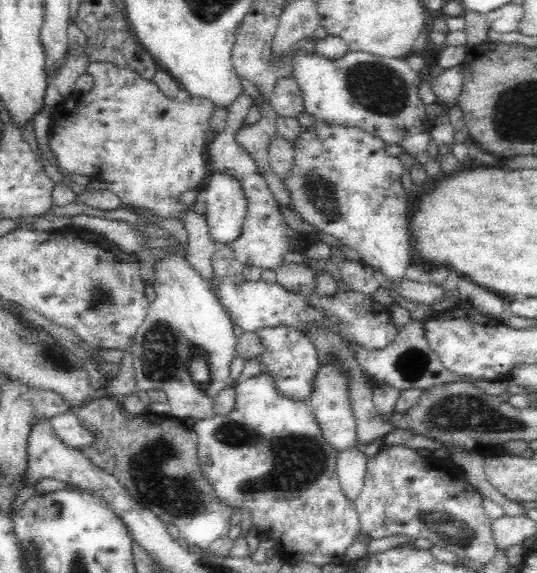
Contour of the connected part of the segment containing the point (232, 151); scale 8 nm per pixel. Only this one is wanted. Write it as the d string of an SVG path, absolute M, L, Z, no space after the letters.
M244 92L237 97L234 103L227 109L226 127L221 133L218 133L211 142L207 143L207 158L213 159L209 162L209 170L215 172L225 172L231 174L237 182L243 186L245 198L247 198L246 217L243 223L241 234L237 240L227 245L235 253L235 262L241 266L260 267L262 270L269 269L278 272L278 269L285 263L287 256L293 253L301 254L303 248L306 248L310 241L304 236L291 229L289 224L285 222L281 212L281 207L275 200L271 189L263 174L259 172L257 163L251 157L251 154L237 143L237 132L246 126L245 119L252 108L254 100Z

